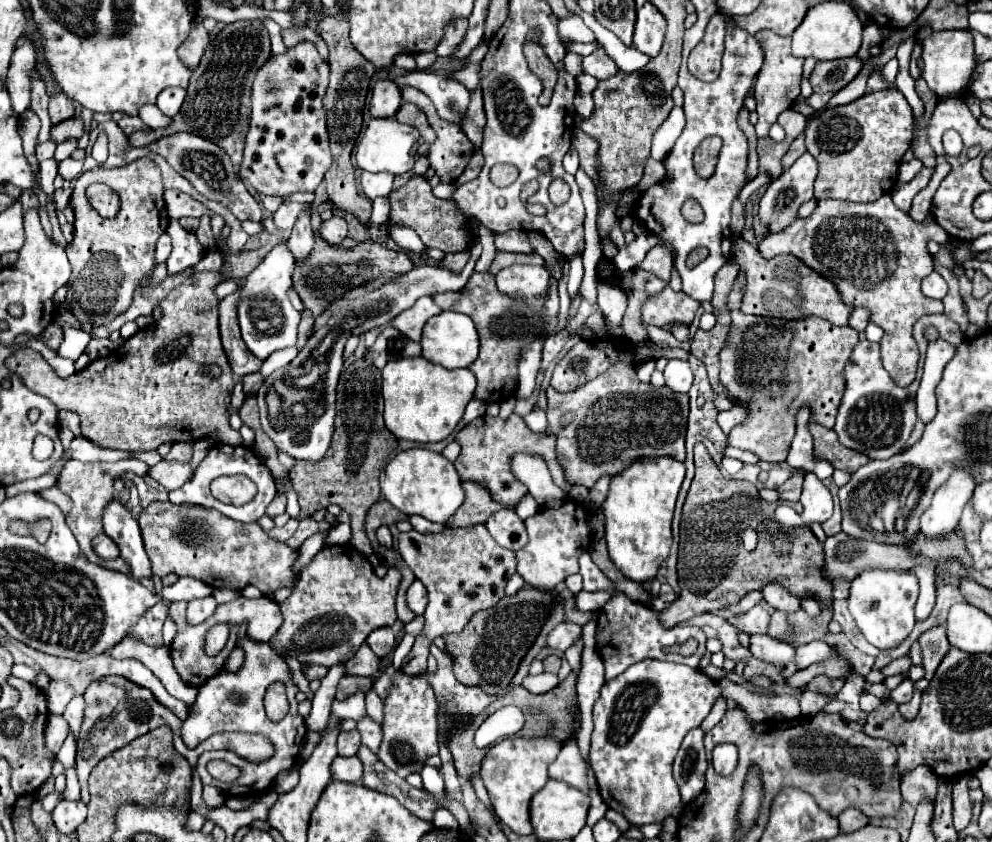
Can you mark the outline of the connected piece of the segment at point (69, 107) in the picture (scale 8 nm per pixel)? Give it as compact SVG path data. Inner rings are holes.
M55 92L49 100L49 116L51 116L51 122L53 124L59 124L67 118L71 118L75 112L75 106L73 106L73 100L67 98L67 94L63 92Z

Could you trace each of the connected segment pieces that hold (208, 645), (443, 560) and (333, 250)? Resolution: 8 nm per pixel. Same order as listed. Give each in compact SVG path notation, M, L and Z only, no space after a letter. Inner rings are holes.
M227 624L214 626L205 635L205 651L208 656L217 655L224 648L229 636Z
M483 524L467 528L445 528L439 534L419 534L415 530L399 534L399 552L405 564L421 580L429 594L425 610L423 632L415 638L411 652L405 656L401 670L407 674L423 674L427 670L429 646L445 632L461 632L467 620L479 612L489 610L503 598L507 578L515 574L515 552L501 548Z
M315 234L315 246L311 250L311 258L299 266L295 262L295 274L293 274L293 290L299 294L305 310L311 310L313 316L317 318L329 304L339 300L345 292L365 286L371 280L377 280L381 276L399 276L405 274L413 268L409 256L405 252L395 252L389 250L375 240L367 240L357 244L355 248L339 248L339 246L329 246Z

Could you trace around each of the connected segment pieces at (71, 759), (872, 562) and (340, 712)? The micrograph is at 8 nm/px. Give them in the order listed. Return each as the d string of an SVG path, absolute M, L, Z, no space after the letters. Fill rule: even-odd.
M69 728L69 736L67 736L67 740L65 740L63 748L59 750L57 758L61 760L61 764L63 764L63 768L65 768L65 770L73 768L73 764L75 764L75 738L73 738L71 728Z
M843 532L829 536L823 544L825 550L825 564L823 564L823 572L827 576L827 580L831 584L835 582L843 582L843 580L853 580L855 576L859 576L863 570L869 568L897 568L897 570L913 570L913 560L911 560L911 552L907 548L899 548L899 546L883 546L877 542L867 542L867 540L857 540L851 538Z
M353 694L345 702L333 700L331 714L335 714L341 720L345 720L345 718L353 718L353 720L365 718L365 696L363 694Z

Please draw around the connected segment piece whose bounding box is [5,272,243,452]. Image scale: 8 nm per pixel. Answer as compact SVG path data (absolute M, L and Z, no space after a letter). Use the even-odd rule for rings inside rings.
M199 272L199 274L193 274L193 276L187 278L181 286L177 286L175 290L171 290L171 292L167 294L167 298L159 304L159 308L163 310L163 318L161 318L161 320L155 320L153 324L141 328L137 334L133 334L129 340L125 340L119 348L111 350L105 358L93 360L85 370L73 374L71 378L65 378L65 380L59 378L59 376L55 374L55 370L53 370L51 366L47 366L47 362L45 362L35 350L27 350L27 348L17 350L15 354L11 354L11 356L5 360L5 366L7 366L11 372L19 374L21 382L25 382L25 386L27 386L29 390L33 390L35 394L41 394L41 396L51 398L61 410L77 412L79 418L81 418L81 434L83 434L85 438L89 438L91 442L103 446L103 448L129 450L129 452L147 452L147 450L157 450L159 444L163 444L163 442L183 442L183 440L195 442L195 440L205 438L205 436L207 436L209 432L213 432L213 430L219 430L223 442L233 444L233 446L241 446L241 444L243 444L243 438L241 438L241 434L239 434L237 430L233 430L233 428L229 426L229 416L225 414L225 406L227 406L229 400L231 400L231 392L233 392L235 380L233 380L233 372L231 372L231 368L229 368L229 362L227 362L227 358L225 358L225 352L223 352L223 346L221 346L221 338L219 338L219 324L217 324L217 304L219 304L219 300L217 300L215 294L213 294L213 286L219 284L219 282L221 282L221 280L219 280L219 274L217 274L217 272Z

